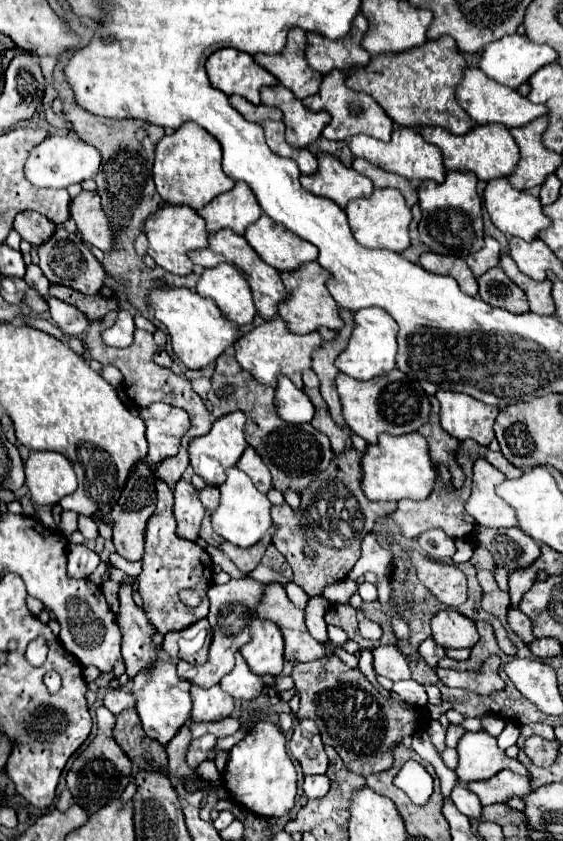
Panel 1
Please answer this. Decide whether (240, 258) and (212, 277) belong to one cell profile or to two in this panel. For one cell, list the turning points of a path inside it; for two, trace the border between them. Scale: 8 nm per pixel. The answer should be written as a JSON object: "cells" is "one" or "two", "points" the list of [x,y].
{"cells":"two","points":[[205,269],[214,268],[225,263],[234,266],[234,269],[242,272],[246,281],[250,284],[254,305],[258,313]]}

